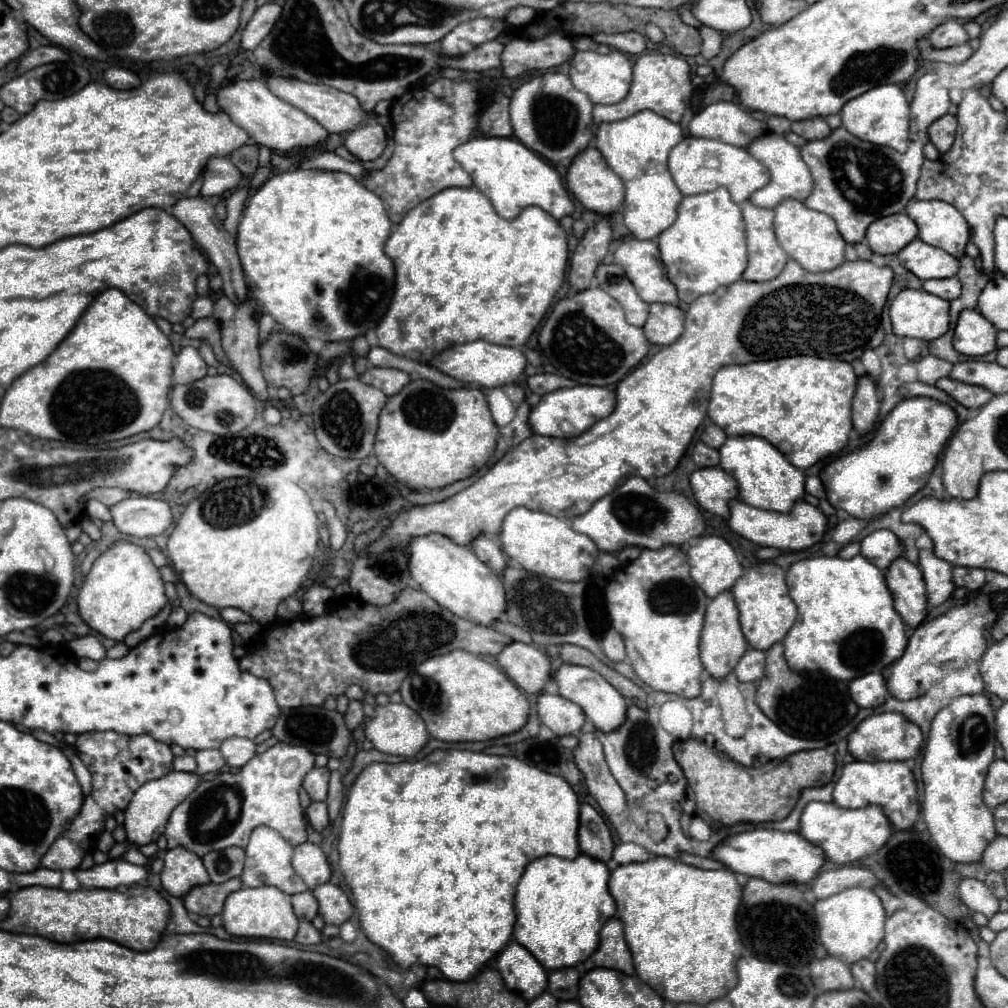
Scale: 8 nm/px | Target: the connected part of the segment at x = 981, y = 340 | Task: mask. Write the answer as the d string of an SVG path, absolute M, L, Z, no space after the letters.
M964 310L954 328L954 348L964 356L986 356L996 350L998 330L980 312Z

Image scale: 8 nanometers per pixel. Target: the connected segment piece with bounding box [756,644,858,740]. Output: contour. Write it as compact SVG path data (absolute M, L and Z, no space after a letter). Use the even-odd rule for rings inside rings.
M780 644L772 646L766 652L766 674L758 686L756 704L786 734L804 740L832 740L838 734L838 730L842 730L858 714L858 708L848 694L846 682L832 680L818 672L790 672L786 668L786 662L782 660ZM780 682L786 682L786 688L782 686L782 692L778 690Z

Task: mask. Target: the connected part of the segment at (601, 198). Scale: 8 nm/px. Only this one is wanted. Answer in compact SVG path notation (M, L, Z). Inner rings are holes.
M594 146L586 148L586 152L580 152L574 158L574 162L570 164L568 174L566 174L566 184L580 204L584 204L588 210L592 210L600 216L610 216L610 214L618 212L618 208L624 204L626 188L624 188L620 176L612 172L612 168L606 164L604 156Z

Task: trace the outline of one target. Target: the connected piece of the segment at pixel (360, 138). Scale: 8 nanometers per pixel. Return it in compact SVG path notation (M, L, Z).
M368 122L364 126L358 126L356 130L352 130L348 134L344 146L362 162L376 160L386 146L384 128L376 122Z

